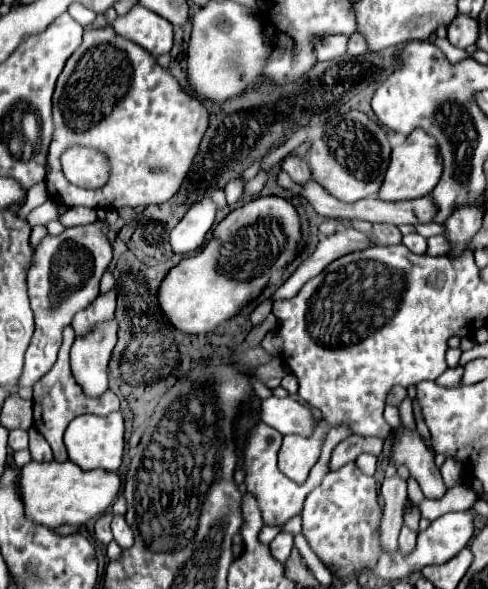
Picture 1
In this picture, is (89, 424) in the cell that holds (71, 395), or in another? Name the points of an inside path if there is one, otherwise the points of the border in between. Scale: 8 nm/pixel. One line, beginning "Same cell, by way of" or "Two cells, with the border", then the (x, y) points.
Two cells, with the border (68, 460), (64, 444), (64, 434), (69, 423), (74, 418), (84, 414), (107, 416), (109, 413), (119, 410)

